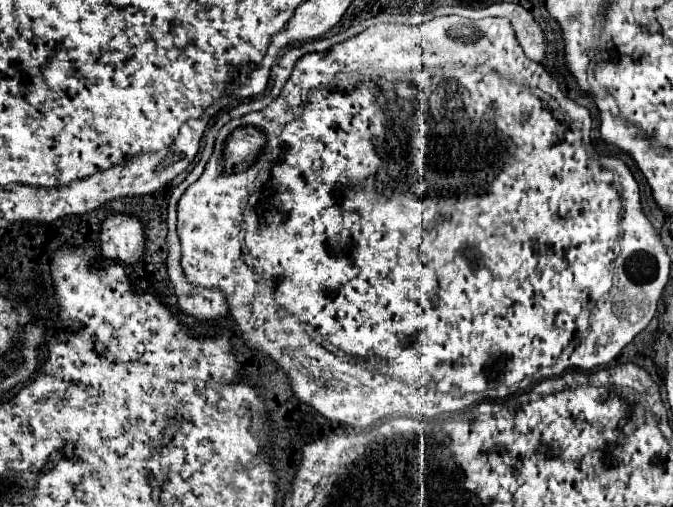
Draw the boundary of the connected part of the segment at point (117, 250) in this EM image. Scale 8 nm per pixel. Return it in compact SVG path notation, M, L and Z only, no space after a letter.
M109 215L101 227L101 255L133 265L143 255L143 225L131 215Z

